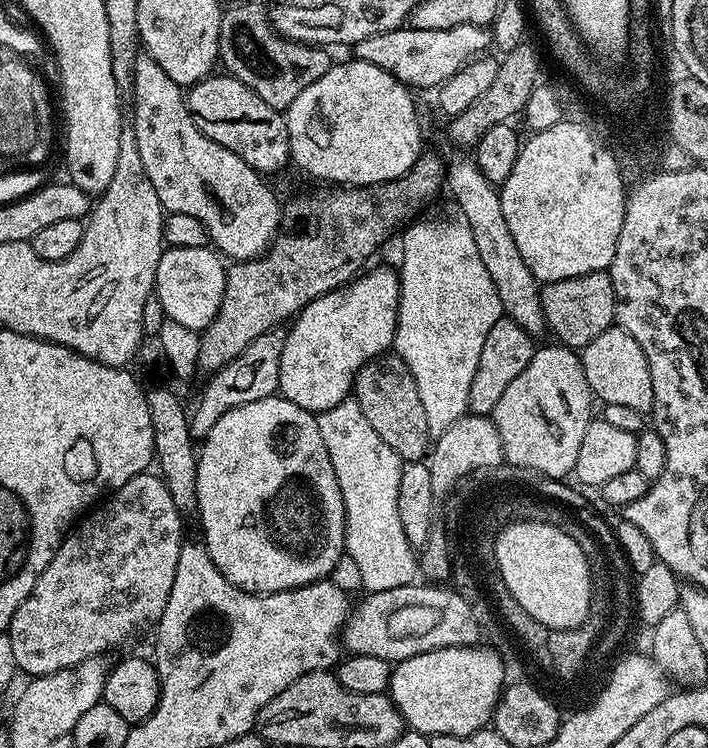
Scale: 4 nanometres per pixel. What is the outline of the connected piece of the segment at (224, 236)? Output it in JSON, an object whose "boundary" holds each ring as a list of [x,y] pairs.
{"boundary":[[[146,54],[137,55],[130,91],[130,126],[134,130],[134,138],[138,138],[138,151],[146,174],[154,185],[165,213],[177,212],[196,218],[205,228],[211,247],[229,261],[252,260],[255,256],[261,256],[276,239],[282,215],[281,201],[276,201],[271,186],[264,181],[267,179],[246,162],[242,162],[238,154],[226,150],[226,146],[218,146],[218,142],[206,138],[206,134],[198,130],[188,109],[185,89],[176,84],[174,78],[170,78],[166,70],[162,70],[162,66],[154,62],[154,58]]]}

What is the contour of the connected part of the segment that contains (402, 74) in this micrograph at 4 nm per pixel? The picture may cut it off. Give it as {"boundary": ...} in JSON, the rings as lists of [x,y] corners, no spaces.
{"boundary":[[[482,24],[450,26],[450,30],[418,30],[405,26],[362,38],[362,42],[354,46],[354,56],[357,60],[370,62],[386,70],[391,76],[407,84],[409,89],[436,90],[446,82],[446,78],[450,78],[450,74],[458,74],[462,65],[485,55],[491,44],[491,31]]]}

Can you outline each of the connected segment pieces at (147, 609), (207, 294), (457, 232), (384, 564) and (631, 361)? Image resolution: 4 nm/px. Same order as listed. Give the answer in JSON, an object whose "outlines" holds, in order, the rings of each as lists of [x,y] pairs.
{"outlines":[[[[152,470],[139,472],[134,478],[130,478],[130,482],[115,489],[103,503],[93,507],[64,537],[54,558],[50,558],[50,566],[46,566],[46,570],[42,570],[38,582],[34,582],[34,590],[30,590],[30,594],[22,602],[22,606],[18,606],[18,610],[14,610],[14,618],[8,624],[6,635],[10,638],[10,646],[14,649],[14,662],[17,669],[21,673],[29,672],[27,675],[32,678],[54,674],[58,670],[78,666],[78,662],[86,662],[95,656],[104,656],[111,648],[126,643],[139,628],[144,628],[147,624],[152,626],[159,622],[166,610],[166,602],[170,598],[170,586],[174,586],[174,570],[178,570],[178,550],[182,550],[186,539],[183,523],[185,524],[185,521],[182,519],[180,511],[174,506],[174,498],[166,486],[164,477]]],[[[165,247],[156,271],[156,287],[154,294],[162,302],[162,310],[167,319],[173,320],[179,326],[188,327],[192,332],[201,333],[214,322],[218,314],[218,306],[222,306],[222,294],[226,286],[226,264],[211,247],[176,248]]],[[[459,214],[448,216],[445,220],[422,220],[418,224],[412,222],[403,229],[404,237],[400,240],[400,264],[398,275],[400,278],[400,309],[396,319],[396,338],[394,341],[395,355],[406,362],[410,374],[414,374],[414,386],[418,386],[418,398],[422,398],[422,407],[426,410],[426,426],[435,438],[446,434],[446,430],[453,422],[458,422],[468,412],[468,398],[470,396],[470,382],[474,380],[474,370],[478,370],[478,358],[482,354],[482,346],[486,342],[486,334],[490,334],[490,326],[504,316],[504,307],[498,298],[498,290],[494,290],[494,282],[478,255],[478,245],[474,242],[474,234],[470,234],[470,226],[466,218]]],[[[354,398],[338,402],[338,406],[319,413],[316,421],[318,434],[322,434],[322,442],[326,442],[326,454],[330,454],[330,466],[334,466],[334,478],[338,478],[338,486],[342,490],[342,502],[346,506],[344,546],[347,556],[354,558],[362,574],[363,591],[394,590],[394,586],[413,583],[418,576],[418,556],[406,538],[406,530],[402,530],[402,518],[398,516],[398,482],[404,469],[400,456],[394,454],[394,450],[390,450],[382,438],[378,438],[374,426],[366,422],[366,414],[362,414]]],[[[618,326],[602,330],[594,342],[582,349],[579,358],[592,395],[601,405],[630,406],[643,414],[651,413],[654,386],[650,382],[650,366],[646,362],[646,354],[642,354],[642,346],[638,346],[626,330]]]]}

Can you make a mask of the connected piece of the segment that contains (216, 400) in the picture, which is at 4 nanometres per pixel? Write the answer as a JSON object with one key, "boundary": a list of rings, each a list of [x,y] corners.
{"boundary":[[[273,330],[259,335],[253,342],[250,342],[250,345],[246,346],[238,358],[232,359],[207,379],[209,381],[202,396],[197,402],[195,410],[192,410],[189,415],[188,429],[195,441],[203,441],[214,428],[214,423],[218,422],[223,414],[240,405],[246,405],[248,402],[258,401],[277,393],[283,345],[283,335],[277,331]]]}

